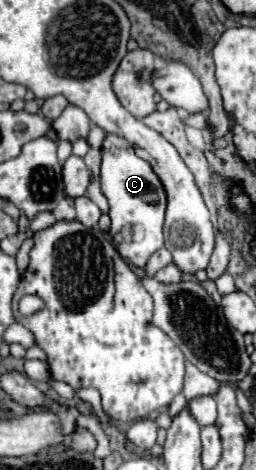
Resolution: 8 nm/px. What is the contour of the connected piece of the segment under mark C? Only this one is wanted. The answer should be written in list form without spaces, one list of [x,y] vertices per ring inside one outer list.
[[[108,134],[102,144],[102,192],[110,204],[112,226],[108,234],[120,256],[138,268],[144,268],[148,258],[164,246],[164,210],[166,210],[166,192],[158,176],[152,172],[150,164],[136,156],[128,140]]]

